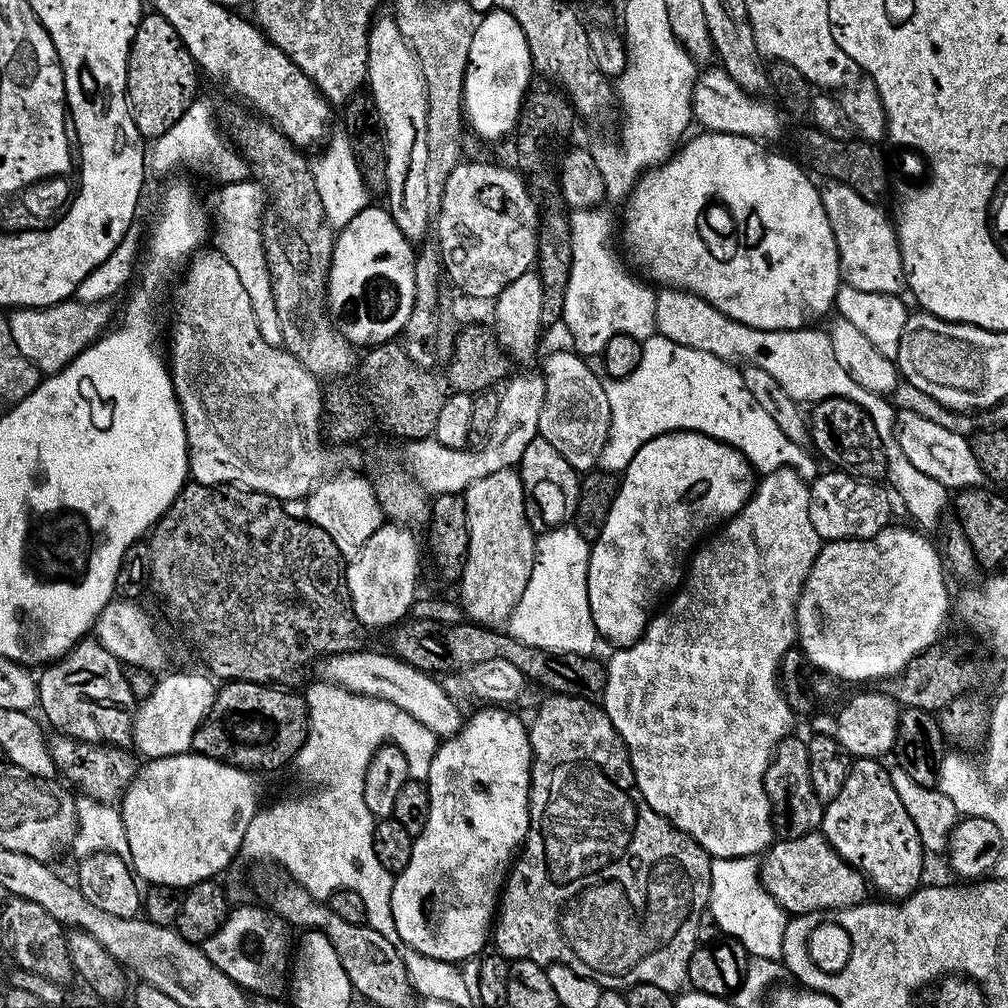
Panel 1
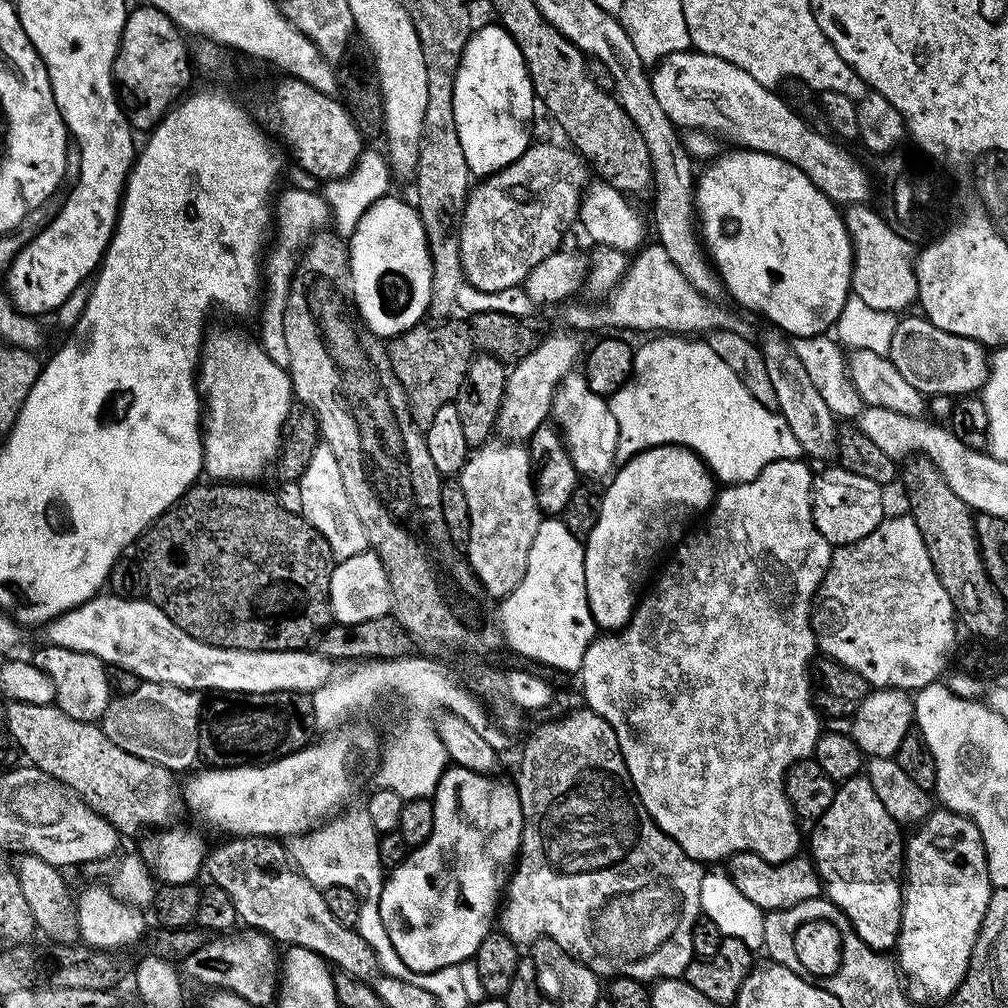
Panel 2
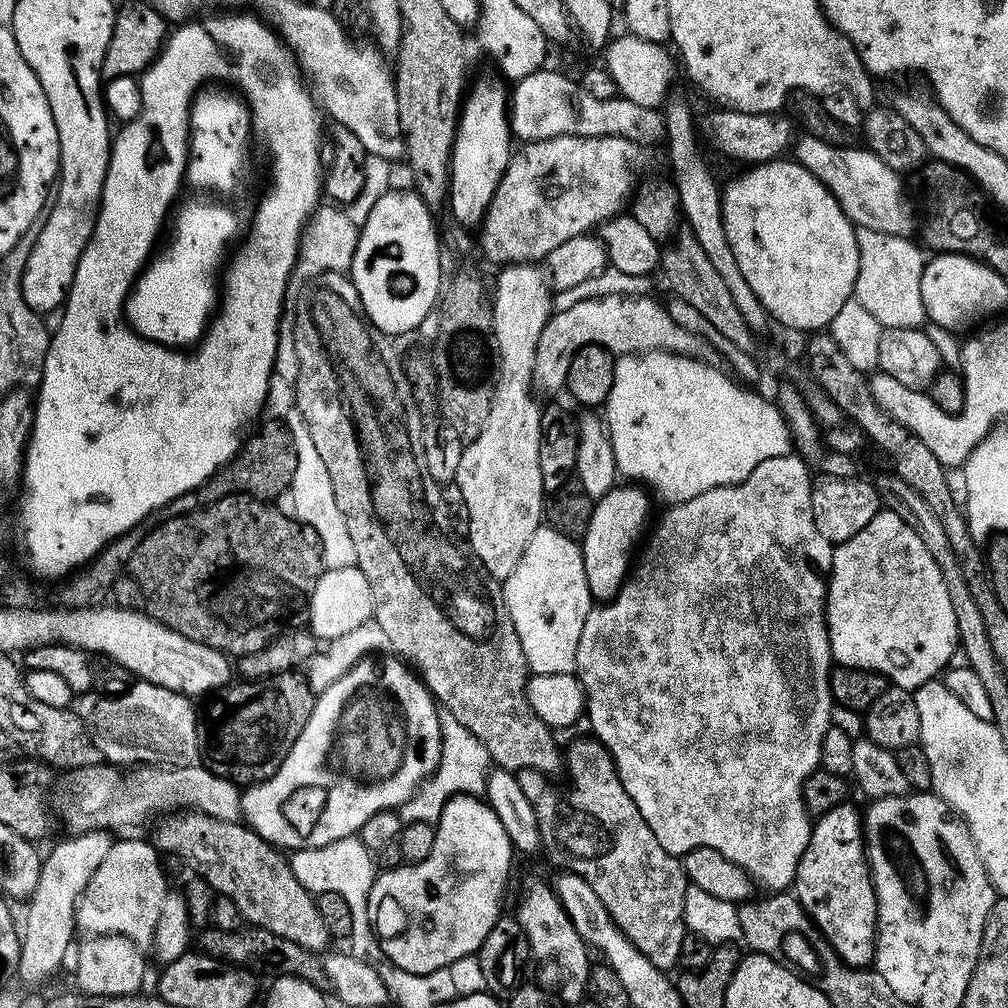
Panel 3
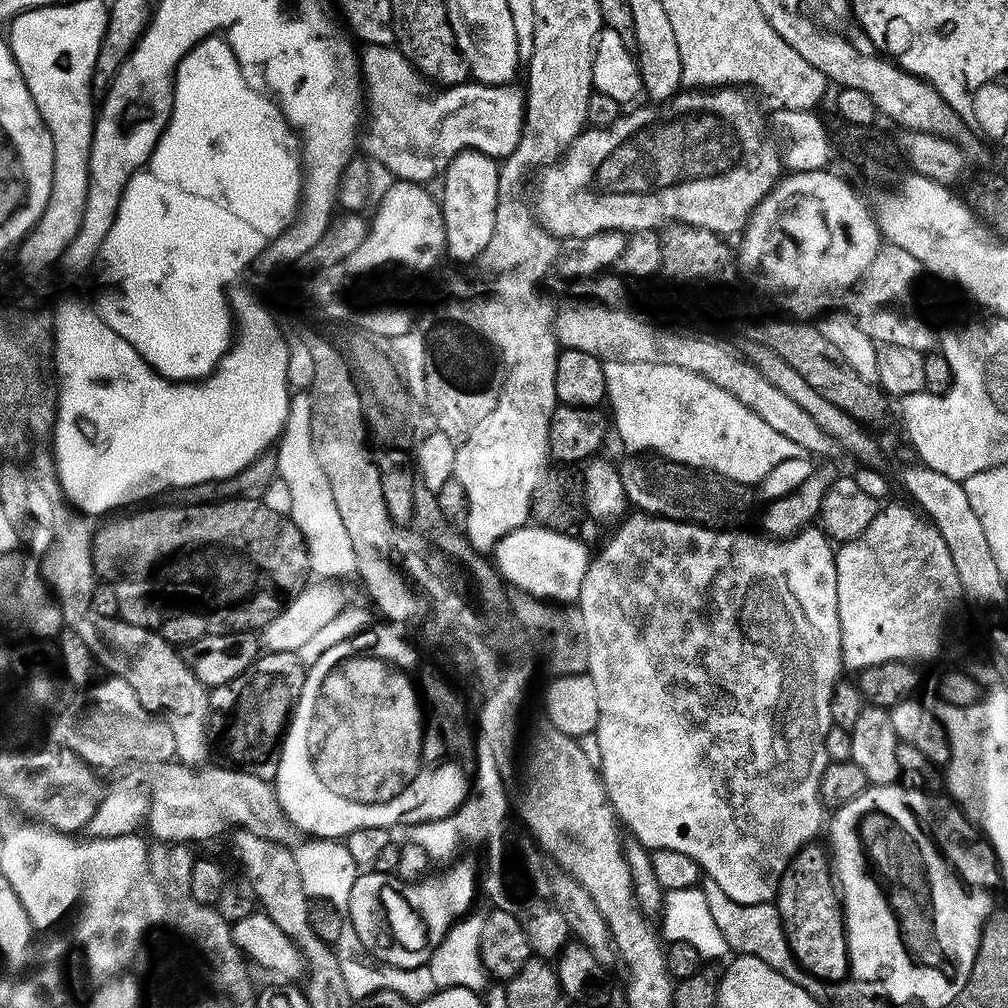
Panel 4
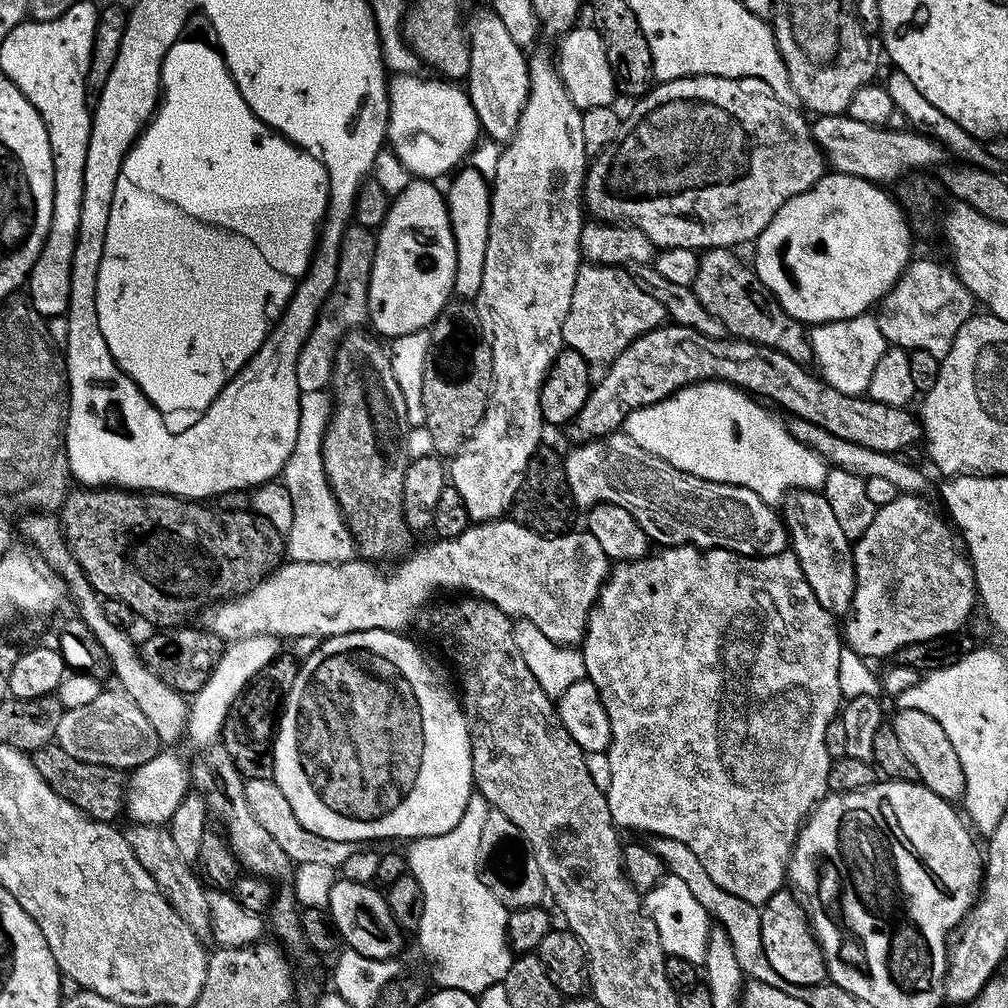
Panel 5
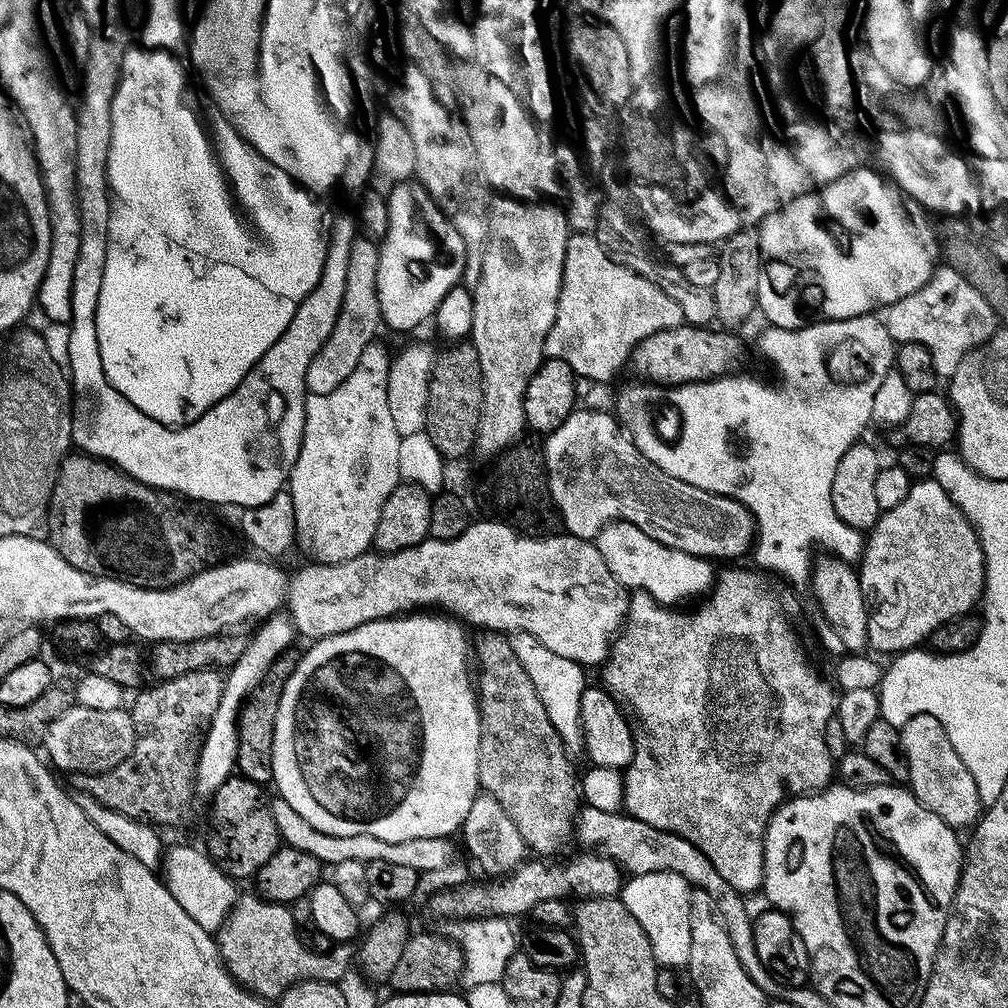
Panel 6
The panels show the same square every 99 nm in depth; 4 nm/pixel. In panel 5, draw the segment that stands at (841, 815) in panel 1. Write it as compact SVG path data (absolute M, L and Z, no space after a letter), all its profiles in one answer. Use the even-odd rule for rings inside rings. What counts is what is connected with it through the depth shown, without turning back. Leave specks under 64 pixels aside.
M781 890L774 893L760 908L760 921L762 950L766 954L766 962L770 962L774 974L778 974L778 978L782 978L785 985L797 984L809 988L828 980L826 962L820 944L812 932L812 922L795 891Z

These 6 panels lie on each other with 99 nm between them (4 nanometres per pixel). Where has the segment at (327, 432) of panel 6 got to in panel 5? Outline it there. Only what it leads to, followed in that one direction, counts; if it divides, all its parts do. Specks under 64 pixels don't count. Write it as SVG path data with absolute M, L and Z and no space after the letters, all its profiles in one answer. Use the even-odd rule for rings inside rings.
M327 391L301 392L298 414L298 438L282 473L282 482L294 502L294 522L286 534L286 556L292 562L330 562L341 564L353 559L354 541L348 523L328 485L322 462L322 442L328 421L332 419L334 400Z

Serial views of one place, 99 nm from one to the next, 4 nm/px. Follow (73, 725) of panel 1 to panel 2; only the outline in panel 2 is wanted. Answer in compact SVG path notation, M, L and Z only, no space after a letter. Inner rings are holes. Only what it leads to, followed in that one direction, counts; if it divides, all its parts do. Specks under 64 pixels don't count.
M51 644L44 646L32 654L32 661L54 682L57 706L74 720L93 723L101 721L112 701L112 685L105 663L92 654Z

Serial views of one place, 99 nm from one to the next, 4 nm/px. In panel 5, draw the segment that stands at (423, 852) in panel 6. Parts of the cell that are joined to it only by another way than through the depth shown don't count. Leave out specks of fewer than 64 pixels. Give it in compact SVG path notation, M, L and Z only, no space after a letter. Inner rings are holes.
M275 779L245 780L244 790L246 802L250 804L250 810L254 810L254 818L258 818L258 822L262 822L263 828L274 837L274 842L278 842L278 846L282 846L282 850L286 850L293 865L311 862L311 864L330 866L336 870L346 862L346 858L350 858L350 854L357 852L356 844L338 842L334 838L322 838L318 834L306 830L306 826L302 826L302 822L298 822L290 802L286 802L286 794L282 794Z

